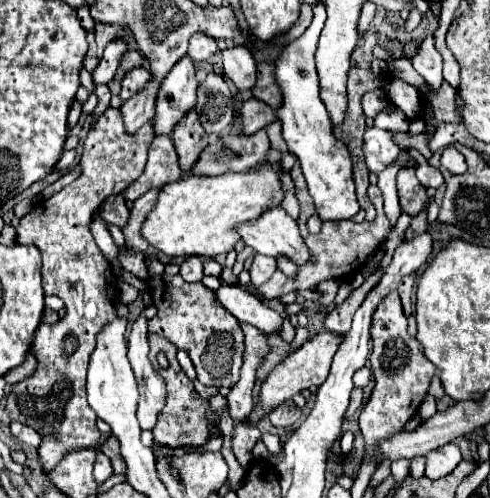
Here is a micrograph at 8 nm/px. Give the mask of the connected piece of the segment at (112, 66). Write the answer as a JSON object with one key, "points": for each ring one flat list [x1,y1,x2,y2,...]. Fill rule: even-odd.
{"points":[[112,41,106,47,106,51,104,51,100,63,98,63,98,67,92,71,92,83,94,83,94,87,106,85,106,83,112,81,112,77,114,77,114,73,118,69,118,63,120,63,124,51,126,51,126,45,122,41]]}

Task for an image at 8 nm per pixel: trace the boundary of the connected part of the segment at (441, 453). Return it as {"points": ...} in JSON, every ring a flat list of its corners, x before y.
{"points":[[456,443,442,445,440,449,434,449,426,457,426,477,428,479,442,479,448,473,456,469,456,465,462,461,460,447]]}

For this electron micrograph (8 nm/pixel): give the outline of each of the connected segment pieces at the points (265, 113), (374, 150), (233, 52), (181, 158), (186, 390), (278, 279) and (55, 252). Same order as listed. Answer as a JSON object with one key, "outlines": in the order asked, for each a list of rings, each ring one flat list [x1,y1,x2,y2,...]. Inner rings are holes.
{"outlines":[[[252,97,242,105,242,123,244,123,246,135,252,135,252,133,268,127,272,121,276,121,276,113,264,101]],[[368,129,364,133,364,159,366,159,366,165,372,173,380,173,388,163,392,163,400,149,398,145,392,143,392,137,388,131,382,131,382,129]],[[228,47,224,53,224,75,242,91,256,83,256,61,246,47]],[[192,109,192,113,186,113,186,119,174,127,174,133,170,133,170,139,178,153,178,163,182,171,190,171,190,167,196,163,200,151,208,145,206,131,200,125,198,113]],[[148,335,148,341,150,341,150,361,152,361,152,367,164,377,166,381,166,387,168,387,168,397,166,397,166,405,158,417,158,423,154,427,154,441,156,443,162,443,162,445,168,445,168,447,184,447,184,445,194,445,194,447,200,447,204,443,208,443,208,437,210,437,210,431,208,431,208,421,206,421,206,409,208,409,208,401,200,399,200,395,194,391,194,383,182,373,178,361,176,361,176,347,166,341,166,337,158,337,158,335],[164,351,168,355,168,361,170,361,170,367,168,369,160,369,158,363,156,363,156,355]],[[376,185,368,187,368,197,370,197,372,205,378,211,378,215,376,215,376,219,372,223,356,225,352,221,326,221,318,235,308,235,306,237,306,247,310,249,312,263,300,265,296,277,286,277,282,271,276,271,262,287,258,287,258,291,268,299,278,299,278,297,282,297,286,293,292,293,292,291,310,289,310,287,318,285,320,281,324,281,324,279,346,279,348,275,358,273,366,265,368,257,372,253,376,253,384,245,388,233,394,229,392,223,388,221,386,213,384,213,382,193,380,193,380,189]],[[106,111,90,127,90,133,86,137,84,153,80,157,82,175,76,181,72,181,68,187,64,187,60,193,42,201,38,209,32,209,28,215,24,215,20,219,20,225,16,227,16,243,32,243,42,253,44,293,60,297,66,307,66,315,60,319,60,323,54,323,54,325,42,323,38,327,32,351,36,353,40,365,32,377,28,377,12,387,12,393,8,395,8,401,6,401,6,409,12,417,12,421,20,421,24,425,30,425,40,433,42,443,38,447,38,457,40,457,40,467,42,467,44,475,46,475,46,469,52,469,58,461,62,461,62,457,66,457,66,453,86,449,86,447,94,449,96,443,100,441,100,435,102,435,96,427,96,413,90,409,90,405,86,401,86,365,88,365,90,353,94,351,94,345,96,345,96,333,108,321,112,321,116,317,116,309,114,309,116,279,114,279,110,263,106,261,106,257,102,255,102,251,98,249,98,245,92,239,90,223,92,223,94,211,100,209,102,201,108,195,122,193,144,171,146,153,148,153,152,139,154,139,154,129,150,129,150,121,146,125,142,125,142,129,138,129,138,133,126,133,122,113,120,111]]]}

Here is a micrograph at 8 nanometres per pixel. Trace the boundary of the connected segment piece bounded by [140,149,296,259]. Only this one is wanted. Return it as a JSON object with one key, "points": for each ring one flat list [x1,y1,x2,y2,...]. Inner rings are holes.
{"points":[[270,149,270,163,260,171,250,173,226,173,218,177,194,177,184,175,176,183,164,185,158,195,156,207,148,213,140,233,166,257,216,257,230,253,234,243,240,239,236,225,250,221,270,209,270,205,282,203,282,189,278,171,290,171,294,165,292,153,278,153]]}

